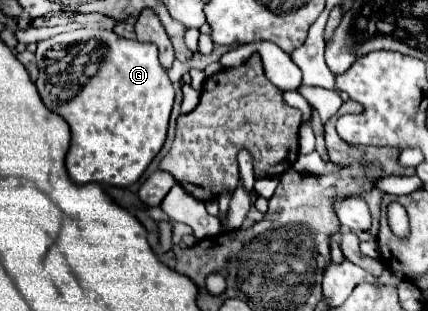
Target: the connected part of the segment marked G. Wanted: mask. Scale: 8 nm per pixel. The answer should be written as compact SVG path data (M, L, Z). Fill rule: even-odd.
M73 29L37 43L35 55L39 65L39 79L35 85L41 99L53 113L67 119L71 127L71 147L67 151L67 171L71 179L75 183L133 185L165 143L169 113L175 99L167 71L157 59L157 47L153 43L123 39L113 31Z

